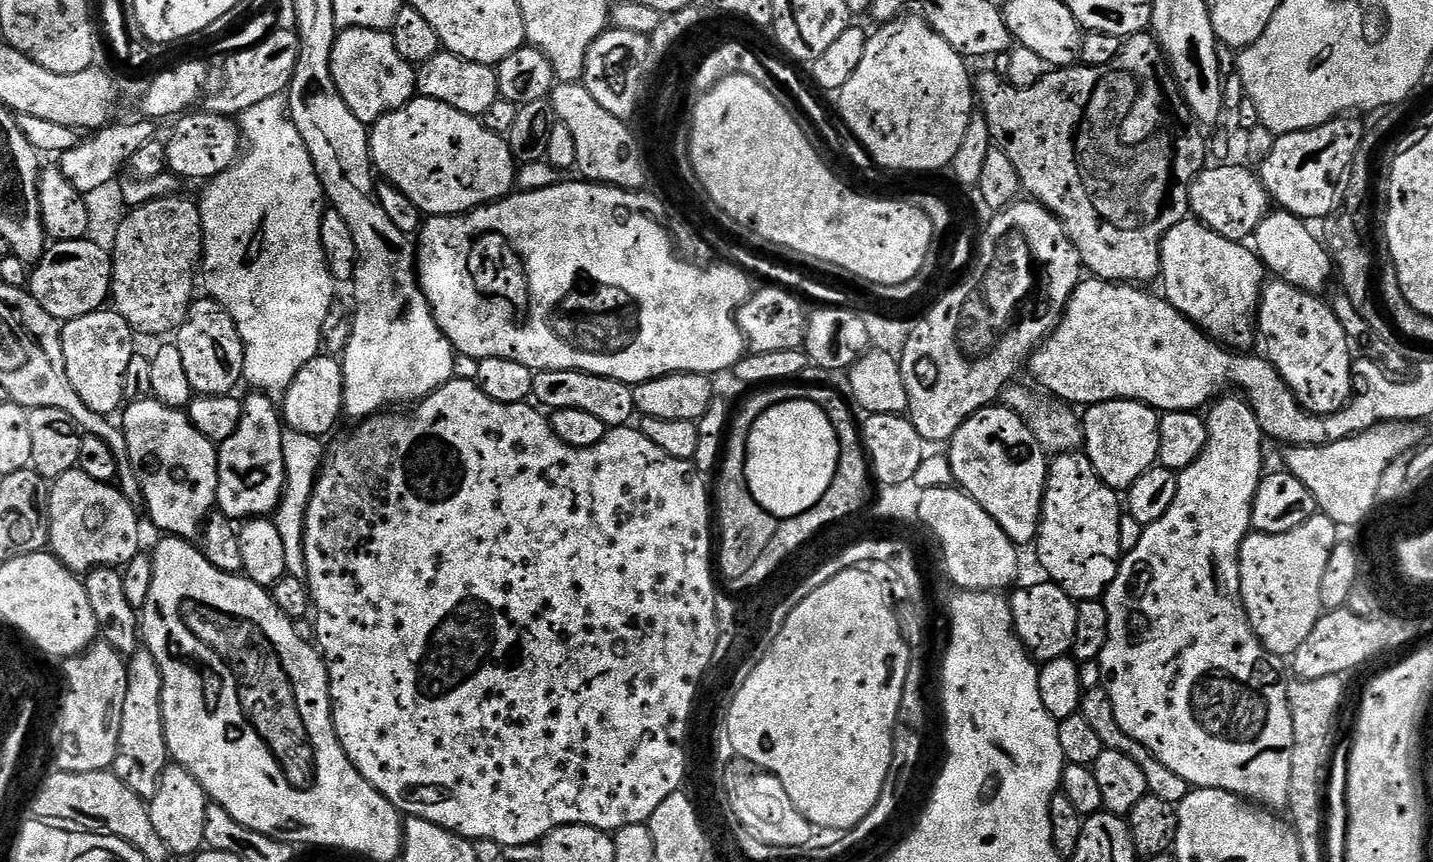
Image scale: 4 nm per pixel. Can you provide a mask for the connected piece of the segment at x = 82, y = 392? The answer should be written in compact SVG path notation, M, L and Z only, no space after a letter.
M101 310L67 321L63 325L60 337L70 386L78 390L78 398L82 398L82 402L86 402L90 410L111 417L112 411L125 403L122 378L126 378L126 365L134 355L132 327L119 312Z

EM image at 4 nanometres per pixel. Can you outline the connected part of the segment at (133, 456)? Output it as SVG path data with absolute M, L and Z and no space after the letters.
M155 398L134 400L123 409L123 412L122 427L126 434L126 446L130 450L130 462L138 474L138 482L142 486L146 516L152 519L154 527L161 528L161 533L179 536L182 540L195 541L201 535L205 520L216 508L220 457L217 445L207 440L194 427L187 411L166 406L161 400Z

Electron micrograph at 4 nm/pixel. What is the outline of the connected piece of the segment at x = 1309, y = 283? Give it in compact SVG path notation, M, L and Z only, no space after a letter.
M1269 211L1268 216L1256 231L1254 251L1264 263L1265 269L1275 279L1285 280L1290 286L1300 288L1304 292L1320 294L1327 286L1328 279L1333 279L1334 265L1321 237L1319 240L1308 228L1311 227L1293 212Z

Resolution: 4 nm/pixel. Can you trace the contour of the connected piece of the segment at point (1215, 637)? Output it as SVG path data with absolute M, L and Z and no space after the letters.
M1224 394L1212 401L1206 412L1208 437L1205 448L1197 459L1178 476L1178 494L1174 494L1174 502L1170 502L1170 510L1158 518L1158 522L1147 525L1138 538L1138 546L1134 550L1123 553L1120 569L1114 582L1104 593L1102 599L1106 606L1106 614L1110 618L1110 626L1106 634L1106 646L1100 655L1100 669L1104 675L1102 686L1110 694L1110 702L1114 706L1114 718L1118 726L1130 738L1137 740L1162 766L1174 770L1178 778L1186 778L1192 788L1221 788L1236 796L1243 796L1249 802L1255 802L1268 810L1284 810L1288 807L1290 792L1290 762L1292 761L1292 743L1294 742L1294 722L1288 709L1288 684L1284 680L1285 661L1268 652L1262 642L1252 633L1248 615L1240 593L1240 547L1242 542L1253 531L1252 503L1262 477L1264 468L1264 444L1266 437L1258 426L1258 418L1243 395Z

